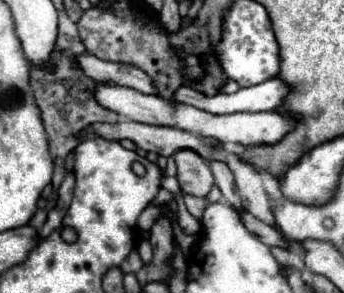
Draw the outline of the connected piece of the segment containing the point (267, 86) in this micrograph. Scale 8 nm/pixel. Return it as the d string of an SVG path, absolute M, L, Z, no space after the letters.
M270 78L256 86L240 88L236 94L216 94L212 98L190 86L182 86L174 94L174 100L212 114L266 112L266 110L276 110L288 92L290 92L290 86L286 86L278 78Z

